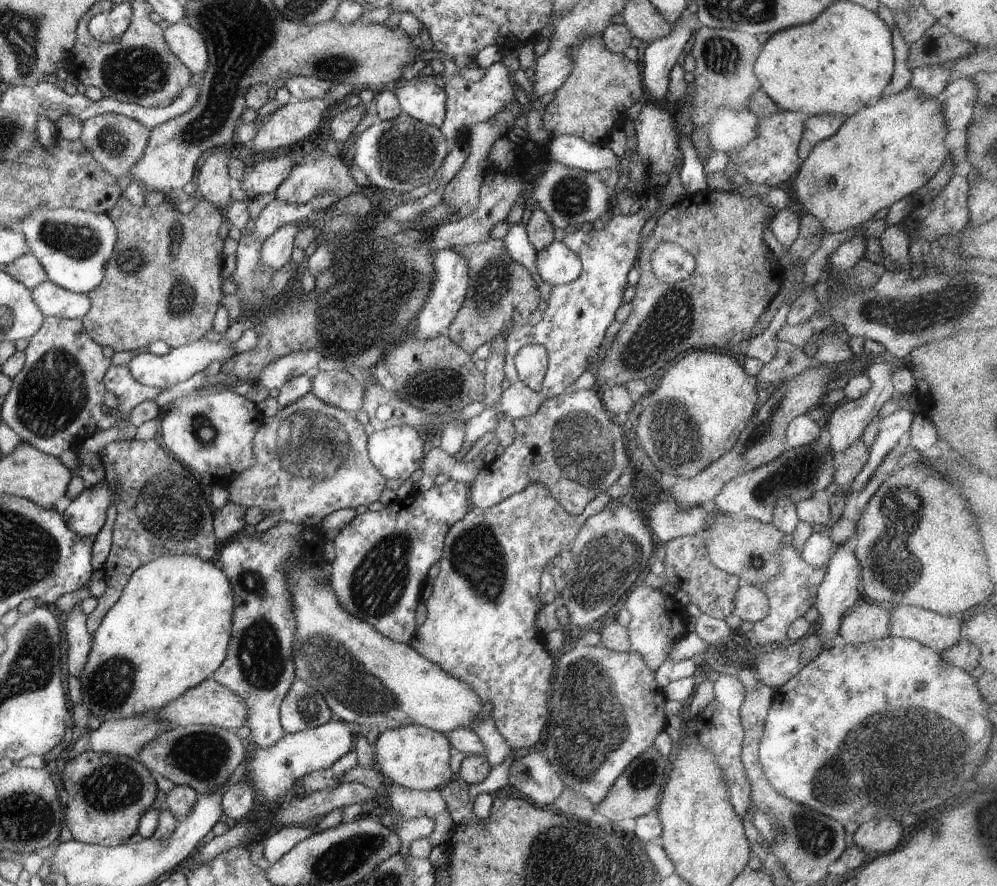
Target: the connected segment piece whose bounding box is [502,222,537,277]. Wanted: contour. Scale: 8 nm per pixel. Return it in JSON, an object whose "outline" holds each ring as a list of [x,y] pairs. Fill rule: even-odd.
{"outline":[[[519,222],[518,224],[510,224],[508,234],[502,238],[506,252],[515,262],[522,264],[526,270],[530,271],[536,277],[536,254],[537,251],[532,247],[526,226]]]}

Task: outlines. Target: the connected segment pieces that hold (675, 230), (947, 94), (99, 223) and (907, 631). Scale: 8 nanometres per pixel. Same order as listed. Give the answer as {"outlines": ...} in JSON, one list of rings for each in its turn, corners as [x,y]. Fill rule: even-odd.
{"outlines":[[[[707,189],[688,193],[658,218],[651,236],[640,244],[637,257],[640,267],[640,281],[636,284],[636,296],[632,300],[632,312],[621,324],[616,338],[608,343],[605,357],[599,357],[600,350],[590,356],[586,368],[595,369],[595,389],[604,386],[622,386],[632,380],[649,381],[658,370],[666,369],[679,357],[690,351],[737,348],[742,341],[751,338],[752,328],[767,310],[780,291],[784,280],[784,269],[770,251],[764,240],[764,232],[769,228],[776,211],[770,208],[766,195],[747,198],[738,192],[724,192]],[[661,242],[674,242],[690,251],[696,258],[696,270],[686,280],[675,284],[662,283],[652,272],[650,256]]],[[[952,78],[949,84],[938,94],[937,100],[943,105],[945,122],[950,130],[966,131],[973,121],[975,104],[978,102],[978,90],[971,78]]],[[[69,207],[40,208],[27,216],[18,230],[27,237],[29,253],[46,270],[47,281],[72,293],[88,293],[100,287],[118,239],[115,222],[106,213]]],[[[910,605],[891,606],[890,635],[912,639],[937,653],[960,642],[960,615],[941,615]]]]}

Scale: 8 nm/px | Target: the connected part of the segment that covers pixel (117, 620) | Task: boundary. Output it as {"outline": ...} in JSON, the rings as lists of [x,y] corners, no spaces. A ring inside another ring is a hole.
{"outline":[[[170,554],[132,572],[119,603],[107,613],[102,626],[91,634],[94,638],[91,655],[78,678],[82,687],[82,704],[89,715],[102,721],[150,715],[179,699],[190,688],[204,683],[226,660],[233,612],[232,584],[216,560]]]}

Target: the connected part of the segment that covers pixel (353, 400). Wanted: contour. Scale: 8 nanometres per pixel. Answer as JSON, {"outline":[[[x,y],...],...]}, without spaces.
{"outline":[[[347,371],[315,372],[310,392],[325,404],[353,415],[364,406],[364,385]]]}

